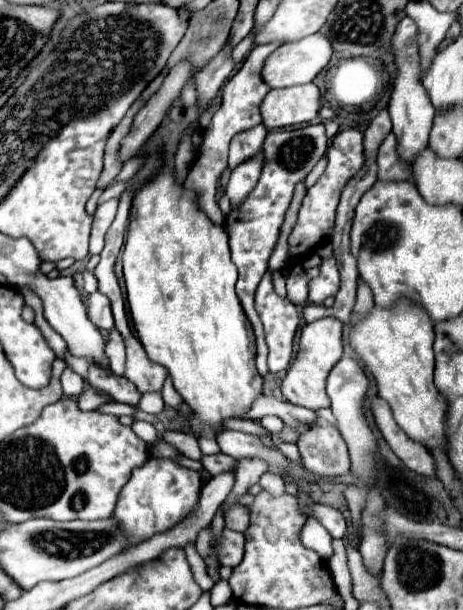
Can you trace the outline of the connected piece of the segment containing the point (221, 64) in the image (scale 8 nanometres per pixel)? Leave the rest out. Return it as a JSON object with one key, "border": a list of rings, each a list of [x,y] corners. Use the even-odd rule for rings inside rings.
{"border":[[[226,42],[224,48],[202,68],[196,72],[196,88],[198,88],[198,102],[202,108],[210,104],[210,100],[218,94],[218,90],[224,86],[228,76],[234,70],[234,60],[232,60],[232,48]]]}

